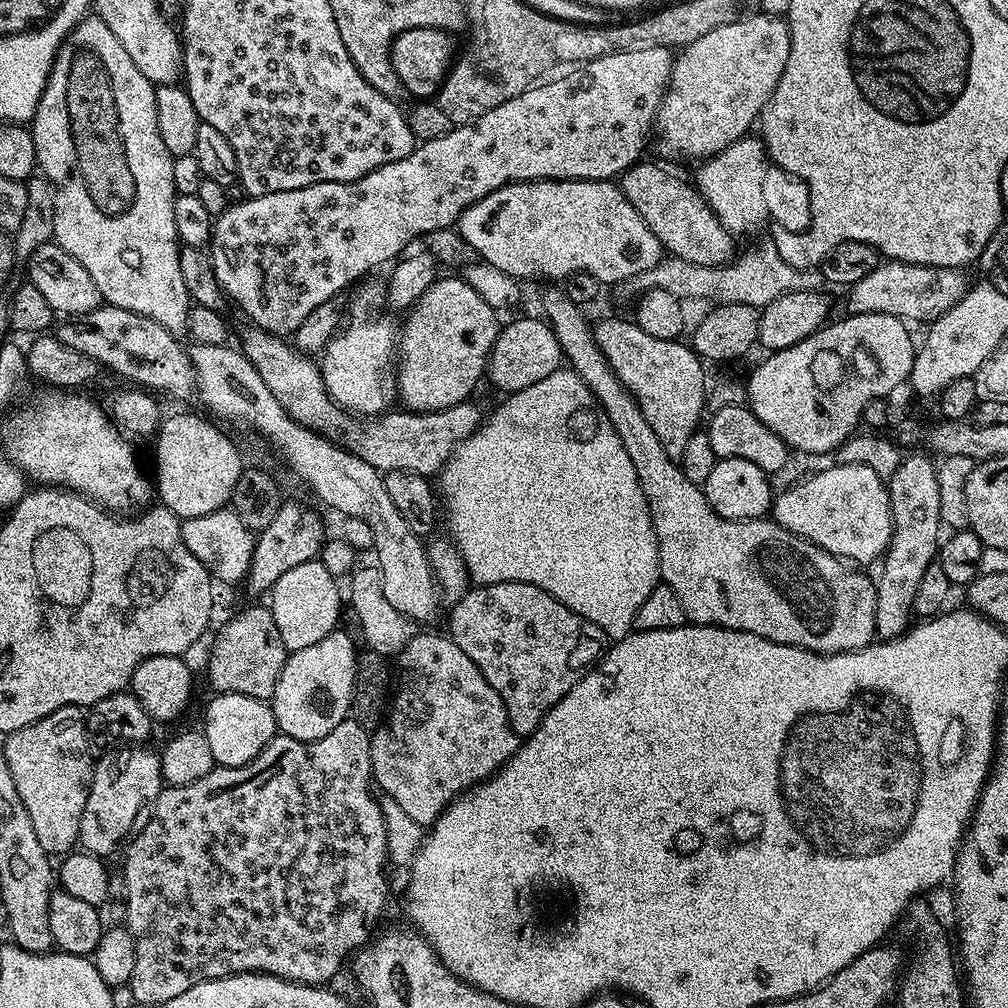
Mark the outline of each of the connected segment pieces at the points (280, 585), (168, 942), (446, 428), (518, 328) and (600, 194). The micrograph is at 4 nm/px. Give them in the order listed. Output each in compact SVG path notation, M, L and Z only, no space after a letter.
M319 558L310 562L302 562L302 566L294 566L294 570L286 570L282 578L270 590L270 607L274 626L278 626L278 634L282 638L285 649L289 653L306 650L306 646L314 646L314 642L322 642L326 634L337 631L340 620L340 588L337 577L322 566Z
M345 718L330 730L330 734L317 740L299 740L278 734L246 766L217 766L206 774L206 778L198 778L198 782L165 787L151 805L152 817L143 821L144 829L142 824L131 837L127 845L128 857L122 867L128 903L126 927L136 947L130 987L134 990L137 1005L159 1006L162 1002L170 1002L170 998L178 998L178 994L186 994L186 990L198 982L236 976L239 972L262 972L291 980L293 984L324 986L332 982L328 980L339 974L344 959L346 964L349 957L369 939L368 919L383 910L384 899L388 896L388 884L384 881L384 864L389 863L386 822L380 800L372 797L371 780L372 738L369 729L362 727L357 720Z
M252 326L242 336L240 349L255 366L279 405L292 420L347 449L381 472L406 469L420 476L437 475L457 445L476 432L483 421L483 411L467 400L446 411L409 412L390 410L374 417L360 419L341 408L325 390L319 365L307 355L297 352L283 337Z
M543 319L537 320L512 320L501 327L500 333L488 355L486 369L487 379L492 379L496 388L501 388L501 393L507 394L526 390L526 386L534 386L541 378L547 378L562 367L562 353L560 343L552 328Z
M519 180L517 184L503 184L498 190L486 194L486 198L474 202L460 215L458 233L466 244L476 251L479 259L486 261L490 266L498 266L498 270L515 276L521 282L532 280L535 276L541 276L542 279L548 280L544 282L563 282L575 273L585 272L598 278L601 285L613 284L616 286L630 275L637 274L641 270L649 270L650 267L662 260L662 249L658 238L652 233L650 226L646 226L646 222L642 222L638 210L634 210L634 206L630 202L626 202L619 183L612 180Z

